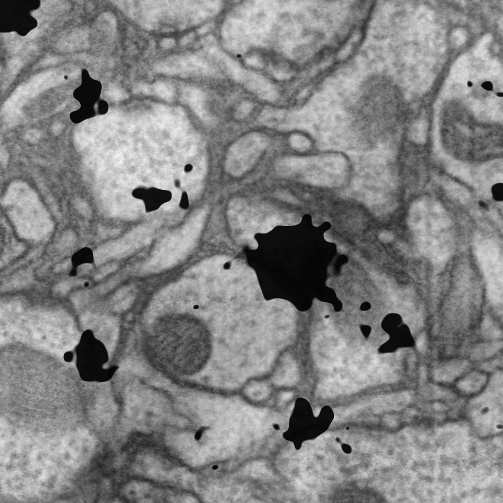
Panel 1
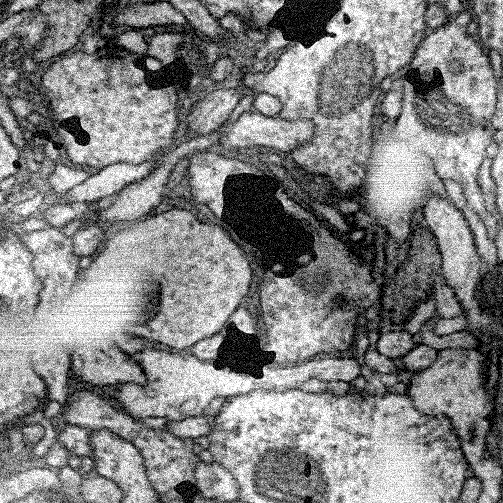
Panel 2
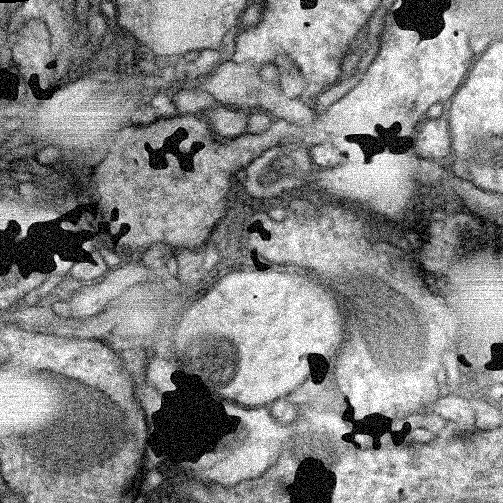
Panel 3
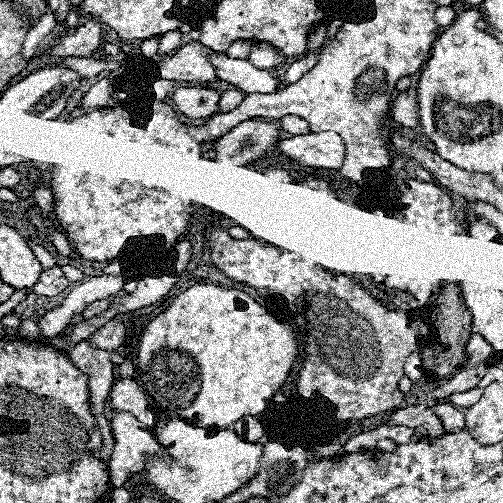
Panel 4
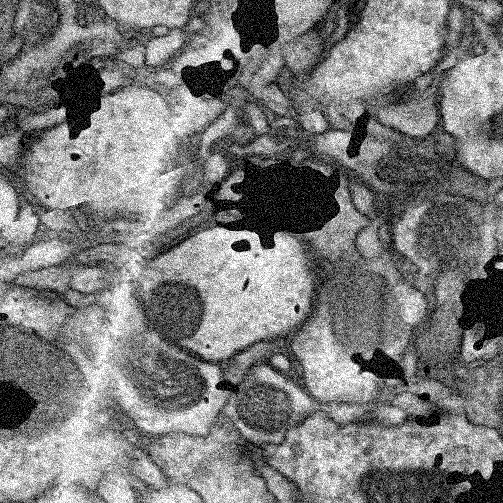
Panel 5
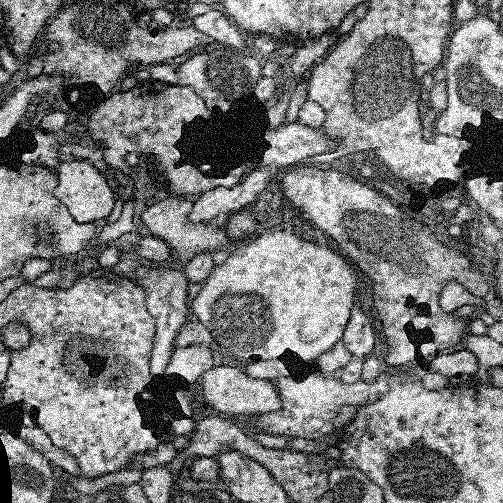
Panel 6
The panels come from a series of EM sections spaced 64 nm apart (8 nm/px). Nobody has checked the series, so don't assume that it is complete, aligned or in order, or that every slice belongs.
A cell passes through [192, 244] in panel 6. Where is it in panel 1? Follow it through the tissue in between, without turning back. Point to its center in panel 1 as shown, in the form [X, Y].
[102, 233]

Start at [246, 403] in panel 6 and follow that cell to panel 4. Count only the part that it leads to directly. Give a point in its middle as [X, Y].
[133, 442]

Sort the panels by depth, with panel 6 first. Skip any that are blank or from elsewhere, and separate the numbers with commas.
6, 2, 1, 4, 3, 5

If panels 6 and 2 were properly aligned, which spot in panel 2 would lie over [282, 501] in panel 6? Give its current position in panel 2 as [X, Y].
[142, 479]

